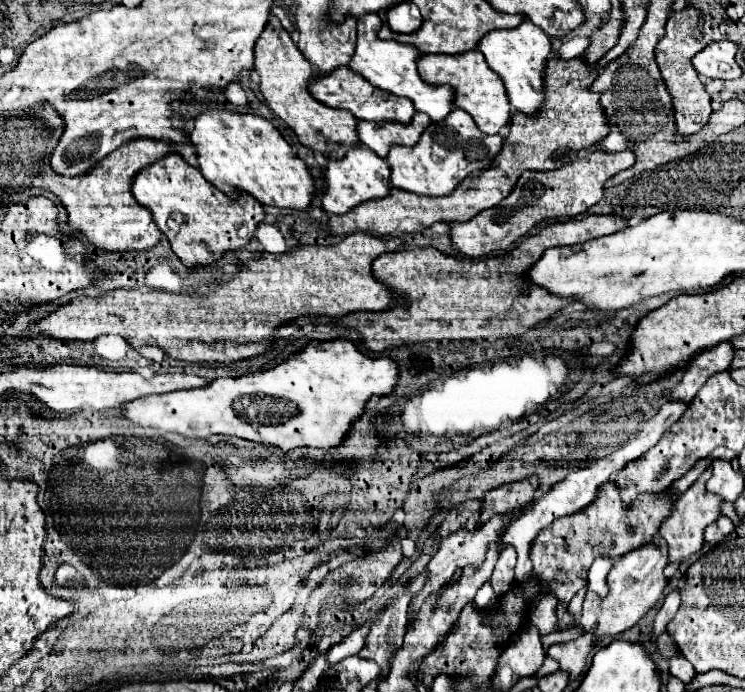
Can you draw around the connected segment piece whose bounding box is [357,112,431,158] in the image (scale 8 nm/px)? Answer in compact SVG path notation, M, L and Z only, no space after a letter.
M415 112L409 124L399 124L399 122L373 124L365 120L357 120L357 136L361 144L371 148L377 156L385 158L393 144L413 146L419 140L425 124L429 122L431 122L429 116L425 116L423 112Z

